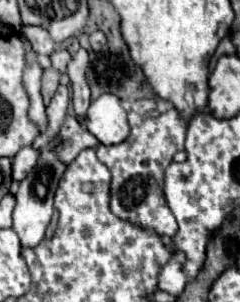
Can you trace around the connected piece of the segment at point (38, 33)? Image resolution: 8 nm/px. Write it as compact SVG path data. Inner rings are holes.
M23 27L27 39L33 45L33 51L39 55L51 55L55 51L55 43L49 39L49 33L43 27Z

